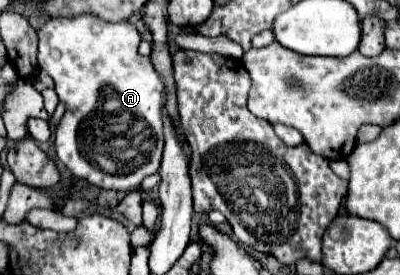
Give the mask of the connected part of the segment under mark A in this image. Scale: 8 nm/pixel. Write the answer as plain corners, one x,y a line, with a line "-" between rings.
96,16
76,18
52,18
38,30
38,66
46,70
54,80
54,90
60,102
66,104
66,112
60,118
56,136
56,156
66,168
82,180
106,190
130,192
140,188
144,176
156,174
164,150
164,84
154,72
150,58
138,54
140,34
136,26
128,22
104,22

